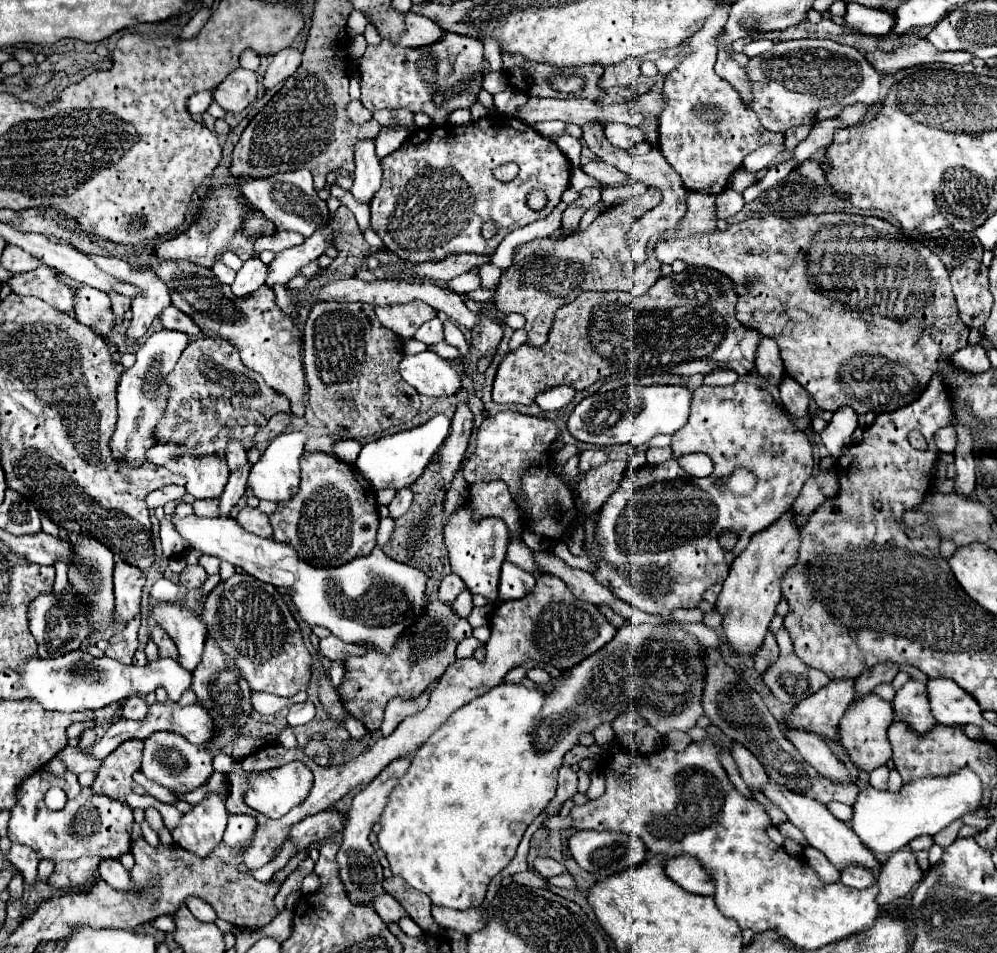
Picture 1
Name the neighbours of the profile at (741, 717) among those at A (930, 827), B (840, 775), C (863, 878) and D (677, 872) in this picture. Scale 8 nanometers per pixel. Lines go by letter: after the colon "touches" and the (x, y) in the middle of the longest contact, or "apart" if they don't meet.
A: touches (857, 796)
B: touches (809, 764)
C: apart
D: apart

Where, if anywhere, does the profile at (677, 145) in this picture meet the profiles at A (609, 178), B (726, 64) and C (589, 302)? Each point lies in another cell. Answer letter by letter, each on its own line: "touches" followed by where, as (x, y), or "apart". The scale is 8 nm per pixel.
A: apart
B: touches (728, 82)
C: apart

